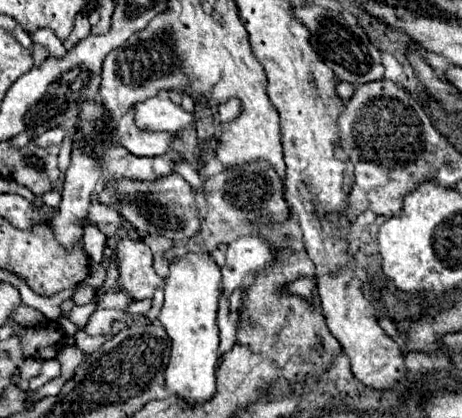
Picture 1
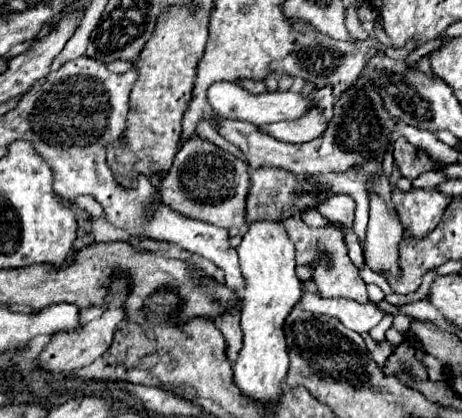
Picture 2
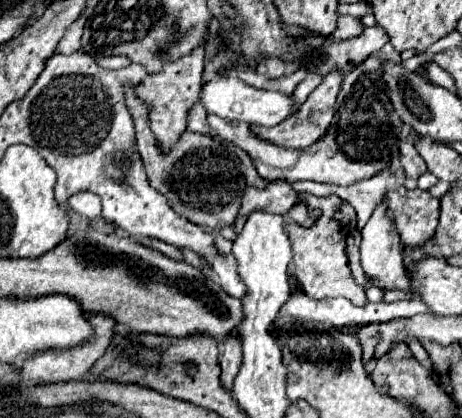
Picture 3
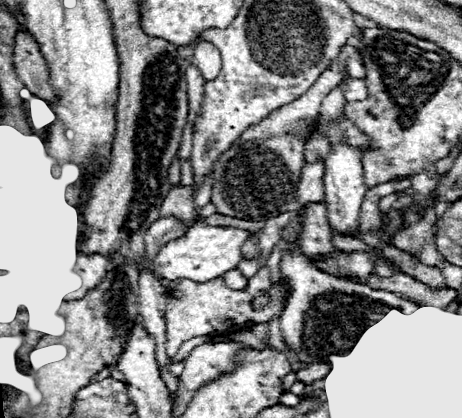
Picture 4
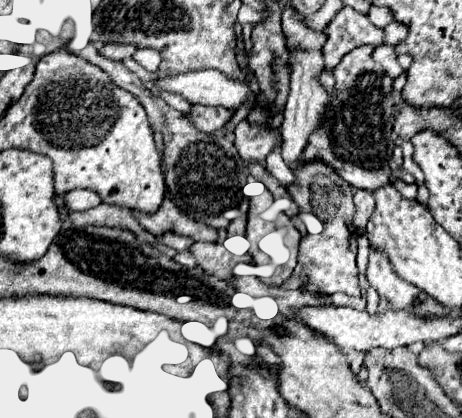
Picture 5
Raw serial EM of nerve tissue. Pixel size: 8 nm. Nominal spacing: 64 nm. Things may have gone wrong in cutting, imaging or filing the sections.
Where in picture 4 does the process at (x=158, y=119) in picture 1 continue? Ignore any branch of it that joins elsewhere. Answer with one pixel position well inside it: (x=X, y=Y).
(x=343, y=179)

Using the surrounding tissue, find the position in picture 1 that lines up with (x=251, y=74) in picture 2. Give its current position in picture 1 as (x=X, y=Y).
(x=207, y=83)

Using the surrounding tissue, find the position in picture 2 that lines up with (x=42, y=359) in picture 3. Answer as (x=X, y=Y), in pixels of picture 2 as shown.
(x=47, y=355)

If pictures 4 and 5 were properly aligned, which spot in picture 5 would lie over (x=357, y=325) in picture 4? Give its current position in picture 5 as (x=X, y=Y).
(x=362, y=113)

